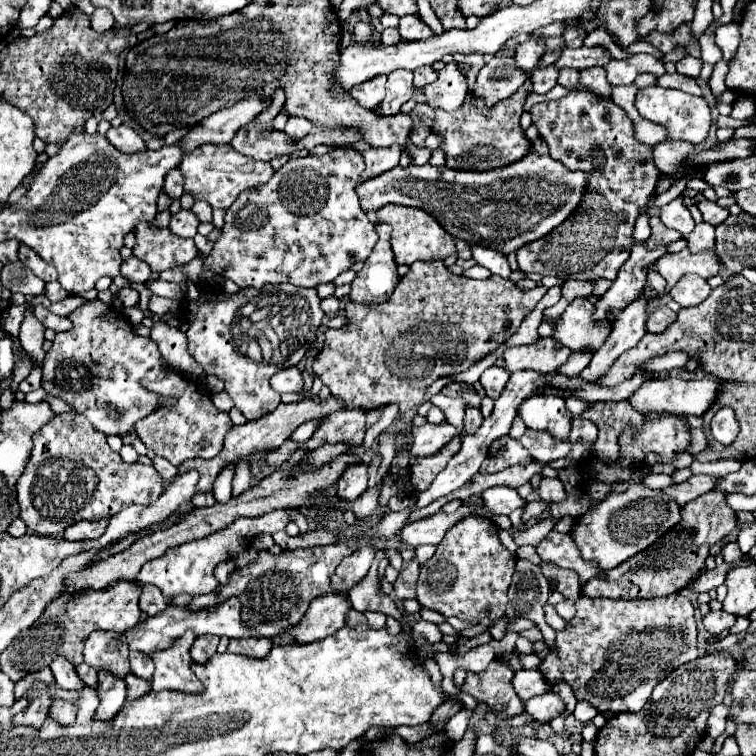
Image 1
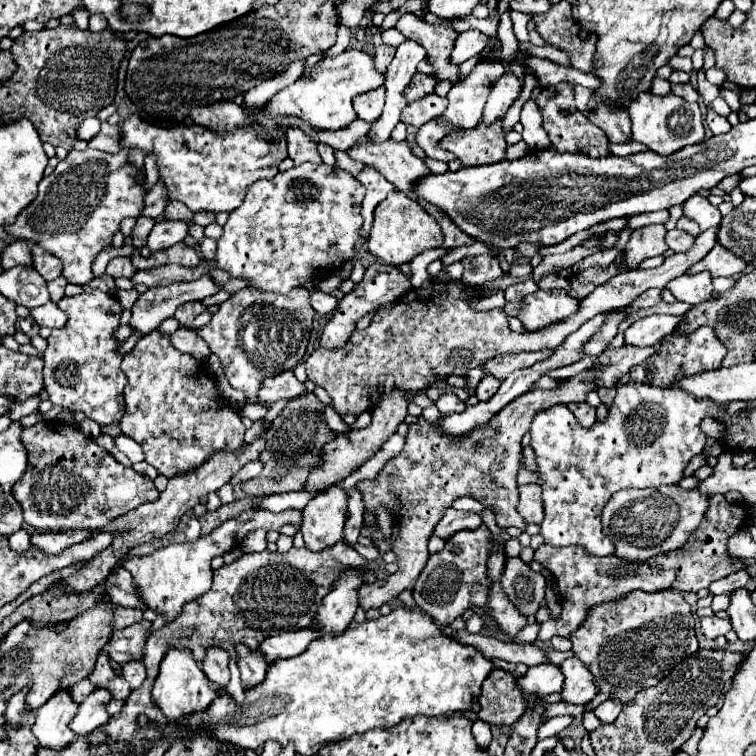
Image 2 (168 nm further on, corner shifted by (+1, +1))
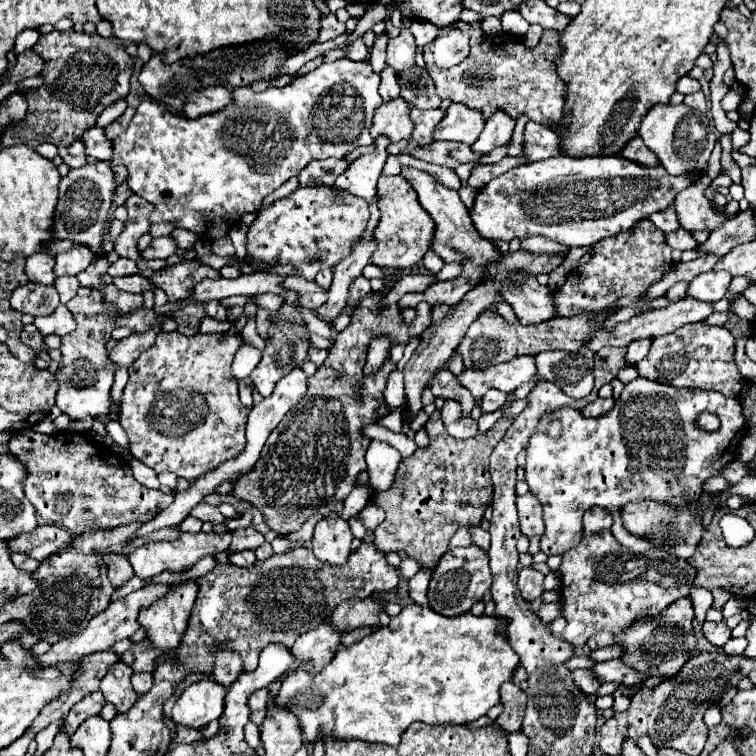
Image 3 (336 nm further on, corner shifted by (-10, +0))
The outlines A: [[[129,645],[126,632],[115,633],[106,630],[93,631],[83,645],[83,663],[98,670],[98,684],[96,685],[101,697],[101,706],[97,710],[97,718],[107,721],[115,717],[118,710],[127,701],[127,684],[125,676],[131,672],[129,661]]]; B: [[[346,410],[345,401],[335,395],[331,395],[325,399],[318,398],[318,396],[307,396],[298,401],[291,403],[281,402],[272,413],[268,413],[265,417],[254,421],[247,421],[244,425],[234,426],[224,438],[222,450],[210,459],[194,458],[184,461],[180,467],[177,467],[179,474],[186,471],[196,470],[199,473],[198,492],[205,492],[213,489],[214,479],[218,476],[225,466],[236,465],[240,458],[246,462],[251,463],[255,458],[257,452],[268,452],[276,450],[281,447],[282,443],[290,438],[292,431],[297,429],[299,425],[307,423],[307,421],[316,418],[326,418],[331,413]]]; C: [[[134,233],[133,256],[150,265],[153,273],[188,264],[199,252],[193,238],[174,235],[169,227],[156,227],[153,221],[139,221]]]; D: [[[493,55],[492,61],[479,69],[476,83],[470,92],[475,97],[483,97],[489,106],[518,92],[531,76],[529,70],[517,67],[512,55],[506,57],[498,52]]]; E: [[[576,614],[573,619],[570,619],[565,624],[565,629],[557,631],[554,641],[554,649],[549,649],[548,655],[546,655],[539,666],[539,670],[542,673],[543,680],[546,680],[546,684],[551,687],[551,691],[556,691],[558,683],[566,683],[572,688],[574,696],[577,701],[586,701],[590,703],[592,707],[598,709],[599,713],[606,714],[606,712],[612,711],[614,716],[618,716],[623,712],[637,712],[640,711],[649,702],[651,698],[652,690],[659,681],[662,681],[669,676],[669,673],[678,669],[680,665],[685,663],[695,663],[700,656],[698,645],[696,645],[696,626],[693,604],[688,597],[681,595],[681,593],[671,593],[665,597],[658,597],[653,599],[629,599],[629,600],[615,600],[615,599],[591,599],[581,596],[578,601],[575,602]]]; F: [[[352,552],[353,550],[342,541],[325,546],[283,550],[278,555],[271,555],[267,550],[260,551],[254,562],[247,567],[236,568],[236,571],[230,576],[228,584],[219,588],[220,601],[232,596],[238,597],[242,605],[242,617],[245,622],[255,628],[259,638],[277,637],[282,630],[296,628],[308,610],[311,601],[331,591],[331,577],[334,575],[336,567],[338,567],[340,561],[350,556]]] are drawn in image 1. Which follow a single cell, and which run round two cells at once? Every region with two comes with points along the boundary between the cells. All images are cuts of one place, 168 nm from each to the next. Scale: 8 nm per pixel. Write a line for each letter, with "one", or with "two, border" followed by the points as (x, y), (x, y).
A: two, border (98, 670), (106, 668), (124, 678)
B: one
C: one
D: one
E: one
F: one

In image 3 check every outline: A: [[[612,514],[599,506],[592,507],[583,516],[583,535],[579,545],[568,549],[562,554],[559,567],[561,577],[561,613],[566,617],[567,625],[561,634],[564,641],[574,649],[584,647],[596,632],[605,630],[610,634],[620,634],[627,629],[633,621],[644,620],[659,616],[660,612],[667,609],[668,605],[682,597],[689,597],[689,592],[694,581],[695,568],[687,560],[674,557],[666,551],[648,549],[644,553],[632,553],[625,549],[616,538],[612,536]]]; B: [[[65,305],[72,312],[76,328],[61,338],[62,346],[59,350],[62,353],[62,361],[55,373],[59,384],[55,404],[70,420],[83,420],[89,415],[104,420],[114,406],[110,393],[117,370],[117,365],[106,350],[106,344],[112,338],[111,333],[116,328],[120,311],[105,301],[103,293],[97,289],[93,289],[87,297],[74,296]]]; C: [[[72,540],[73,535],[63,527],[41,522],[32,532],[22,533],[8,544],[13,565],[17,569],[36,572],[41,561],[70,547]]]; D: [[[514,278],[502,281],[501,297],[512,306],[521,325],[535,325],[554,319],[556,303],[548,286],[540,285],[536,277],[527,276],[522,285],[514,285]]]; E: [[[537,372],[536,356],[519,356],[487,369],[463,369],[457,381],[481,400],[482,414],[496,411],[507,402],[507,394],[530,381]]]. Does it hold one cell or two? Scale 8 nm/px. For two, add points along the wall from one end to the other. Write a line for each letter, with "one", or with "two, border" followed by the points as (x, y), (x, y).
A: one
B: one
C: two, border (11, 552), (23, 552), (40, 562)
D: one
E: two, border (507, 393), (491, 387), (481, 399)

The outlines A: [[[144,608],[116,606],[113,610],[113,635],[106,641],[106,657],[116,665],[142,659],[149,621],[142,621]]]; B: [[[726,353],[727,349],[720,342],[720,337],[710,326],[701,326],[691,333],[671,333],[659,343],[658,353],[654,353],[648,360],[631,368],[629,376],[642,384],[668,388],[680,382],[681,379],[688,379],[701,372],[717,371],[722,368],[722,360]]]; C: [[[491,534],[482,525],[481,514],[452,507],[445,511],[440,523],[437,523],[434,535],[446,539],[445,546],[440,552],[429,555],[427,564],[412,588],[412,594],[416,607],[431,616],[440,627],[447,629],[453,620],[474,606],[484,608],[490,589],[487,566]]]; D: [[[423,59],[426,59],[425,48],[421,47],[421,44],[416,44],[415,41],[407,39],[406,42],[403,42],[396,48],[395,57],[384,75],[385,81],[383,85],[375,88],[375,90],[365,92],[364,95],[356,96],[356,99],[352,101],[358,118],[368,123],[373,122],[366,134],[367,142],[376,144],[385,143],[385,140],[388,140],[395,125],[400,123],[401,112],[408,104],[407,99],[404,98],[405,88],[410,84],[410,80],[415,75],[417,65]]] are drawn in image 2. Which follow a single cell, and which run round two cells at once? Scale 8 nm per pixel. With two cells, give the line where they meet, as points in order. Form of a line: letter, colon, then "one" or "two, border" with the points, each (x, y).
A: two, border (141, 621), (127, 626), (114, 631)
B: one
C: two, border (481, 525), (472, 530), (457, 531), (446, 539)
D: two, border (383, 85), (385, 101), (382, 111), (373, 122)

